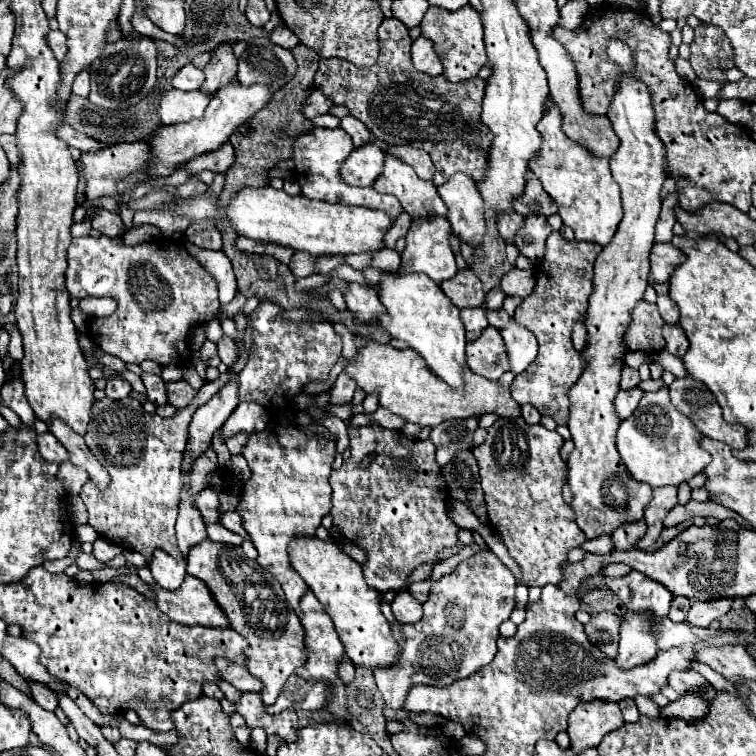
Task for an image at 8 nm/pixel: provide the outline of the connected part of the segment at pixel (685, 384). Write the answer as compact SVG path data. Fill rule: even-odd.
M682 377L682 379L674 379L674 383L668 389L670 389L672 405L678 411L682 411L686 417L690 417L690 421L706 437L722 441L732 449L744 449L748 445L746 429L742 435L742 429L738 425L730 425L724 421L716 397L704 383L692 377Z

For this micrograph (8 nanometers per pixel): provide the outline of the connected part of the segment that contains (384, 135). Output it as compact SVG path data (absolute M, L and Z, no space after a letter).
M392 17L392 19L384 19L382 25L380 25L380 57L378 57L378 61L376 61L372 67L356 67L356 65L348 63L346 59L338 59L338 57L320 59L320 61L318 61L318 71L316 71L316 87L318 87L324 95L332 97L332 101L334 101L336 105L346 105L346 107L350 109L350 115L354 115L356 119L360 119L360 121L376 135L376 139L380 139L380 141L384 141L384 143L390 143L390 145L412 145L412 147L416 147L416 149L424 149L424 151L432 157L432 163L436 165L436 173L434 173L434 185L436 185L436 187L442 185L442 183L446 183L446 181L448 181L454 173L458 173L458 171L464 173L464 175L468 175L468 177L474 179L474 181L484 179L484 171L486 171L486 163L488 163L488 155L490 155L490 147L492 147L492 135L484 135L484 133L488 133L488 129L482 125L482 119L480 119L486 83L484 83L480 77L468 79L468 81L464 81L464 83L448 83L442 75L440 75L440 77L428 77L428 75L424 75L424 73L420 73L420 71L416 71L416 69L412 67L410 45L412 45L412 39L410 39L408 29L404 27L404 23L400 23L400 21L394 19L394 17Z

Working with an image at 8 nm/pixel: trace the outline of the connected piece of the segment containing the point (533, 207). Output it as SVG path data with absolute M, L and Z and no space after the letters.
M528 173L526 177L526 187L522 191L522 195L514 201L514 211L520 215L544 215L550 217L558 211L556 203L552 203L550 195L542 189L540 181Z

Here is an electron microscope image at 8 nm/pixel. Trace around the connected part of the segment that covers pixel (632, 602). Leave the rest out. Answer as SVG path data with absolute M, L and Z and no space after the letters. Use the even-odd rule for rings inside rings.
M632 571L626 577L618 579L606 579L606 577L592 577L584 583L578 597L584 597L588 591L592 591L598 585L608 585L630 611L654 611L660 617L666 617L670 611L672 593L652 579L648 579L644 573Z

